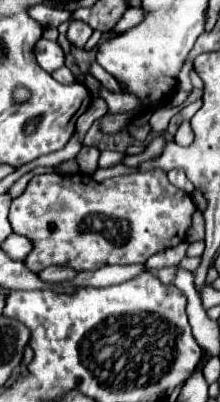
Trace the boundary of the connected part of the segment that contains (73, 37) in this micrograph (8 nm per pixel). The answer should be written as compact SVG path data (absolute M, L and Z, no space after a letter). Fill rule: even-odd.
M70 21L70 27L68 27L68 41L78 47L78 49L84 49L84 43L90 39L92 35L92 29L86 27L86 23L76 23L76 21Z

